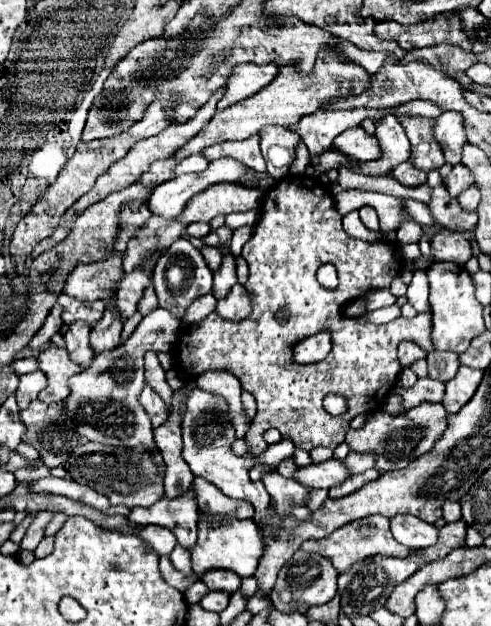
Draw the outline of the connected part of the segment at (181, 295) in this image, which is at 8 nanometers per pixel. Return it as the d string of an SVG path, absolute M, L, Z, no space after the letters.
M181 238L173 242L173 246L169 246L165 254L157 260L155 270L153 270L153 286L159 298L159 306L171 310L177 318L181 318L193 298L211 292L213 278L211 278L209 266L205 264L203 254L187 238Z

